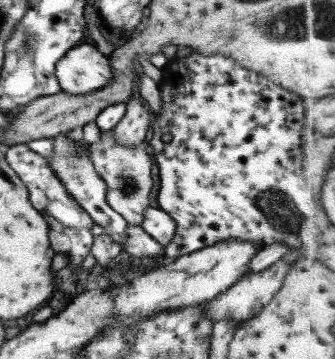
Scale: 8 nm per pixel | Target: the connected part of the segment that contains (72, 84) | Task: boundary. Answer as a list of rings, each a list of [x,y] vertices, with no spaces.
[[[91,43],[75,45],[54,65],[54,74],[61,92],[69,94],[85,95],[85,92],[97,91],[97,89],[109,84],[111,80],[111,67],[109,57],[100,53]]]

